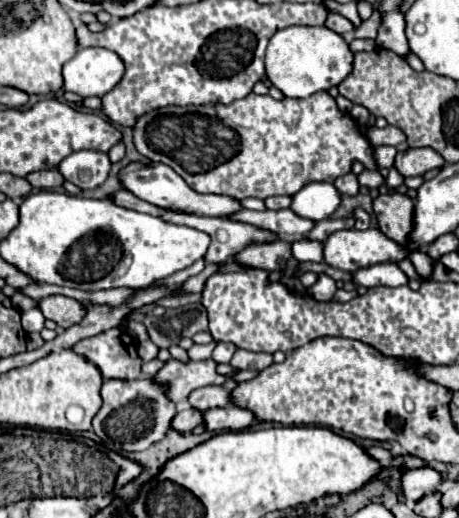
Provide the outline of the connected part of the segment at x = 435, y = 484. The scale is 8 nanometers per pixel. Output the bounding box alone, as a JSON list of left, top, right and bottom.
[403,467,441,501]

